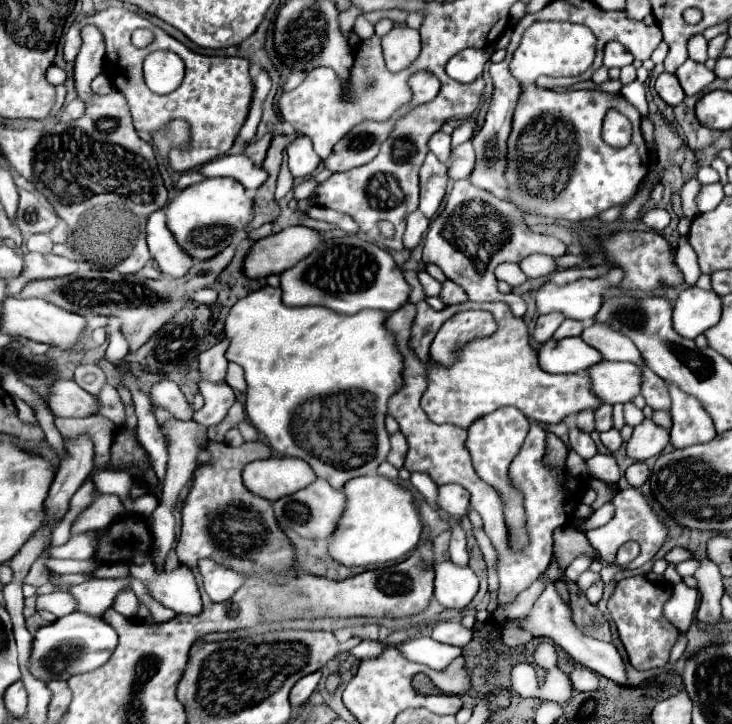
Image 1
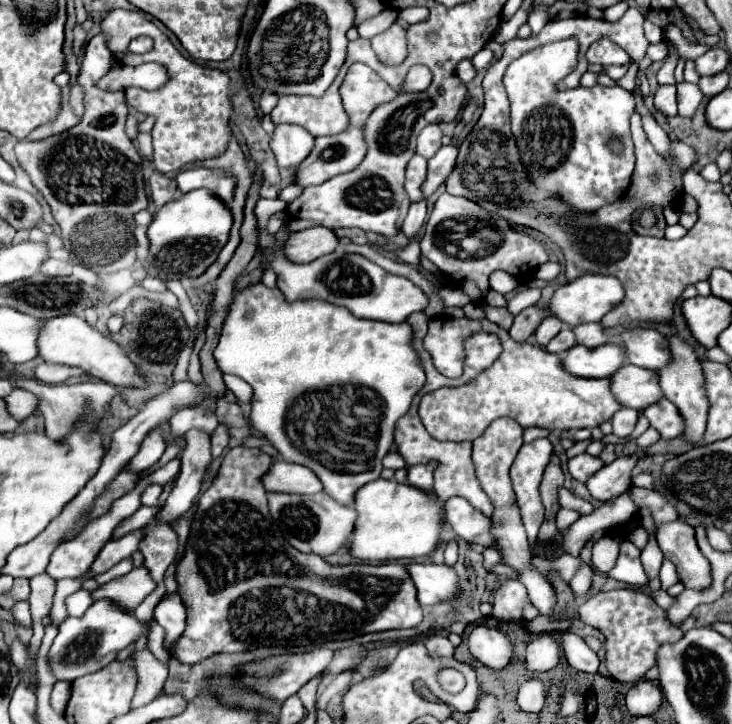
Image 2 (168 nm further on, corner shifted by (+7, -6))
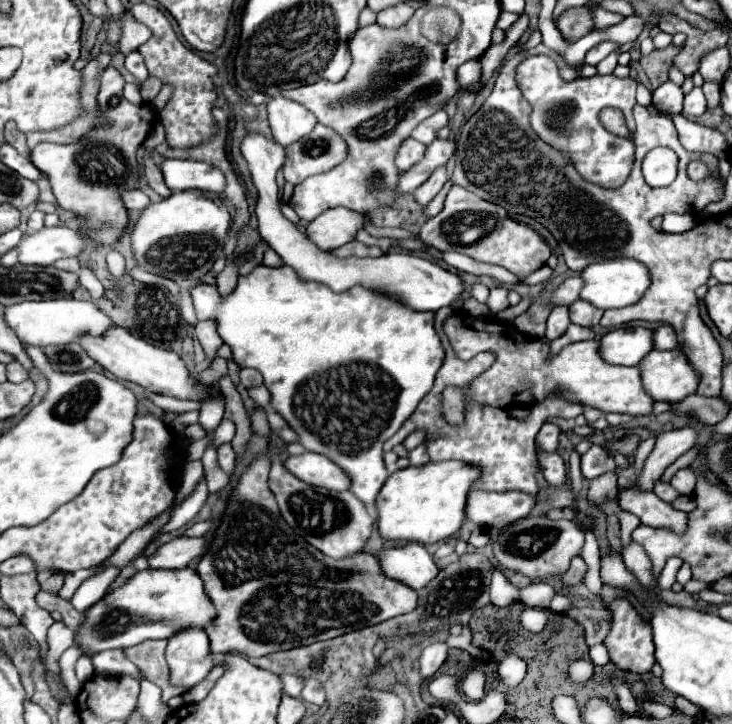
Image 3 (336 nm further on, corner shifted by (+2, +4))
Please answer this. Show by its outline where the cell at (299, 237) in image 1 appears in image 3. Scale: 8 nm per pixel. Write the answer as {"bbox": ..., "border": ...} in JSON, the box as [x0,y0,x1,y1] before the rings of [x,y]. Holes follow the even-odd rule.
{"bbox":[307,208,363,252],"border":[[[331,208],[309,222],[307,236],[317,248],[331,252],[353,240],[363,222],[363,214],[349,212],[347,208]]]}

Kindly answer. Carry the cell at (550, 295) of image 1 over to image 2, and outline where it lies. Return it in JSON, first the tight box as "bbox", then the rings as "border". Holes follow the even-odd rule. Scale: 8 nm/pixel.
{"bbox":[550,274,624,326],"border":[[[584,274],[570,284],[560,286],[550,302],[550,310],[556,318],[560,318],[568,326],[586,324],[586,322],[600,322],[616,304],[624,300],[624,286],[616,276],[602,276],[602,274]]]}

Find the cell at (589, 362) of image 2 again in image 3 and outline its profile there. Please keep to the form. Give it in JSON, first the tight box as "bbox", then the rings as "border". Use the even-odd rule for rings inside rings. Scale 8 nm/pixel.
{"bbox":[599,328,653,366],"border":[[[615,328],[599,342],[601,358],[619,366],[637,366],[649,350],[653,350],[653,340],[647,328]]]}

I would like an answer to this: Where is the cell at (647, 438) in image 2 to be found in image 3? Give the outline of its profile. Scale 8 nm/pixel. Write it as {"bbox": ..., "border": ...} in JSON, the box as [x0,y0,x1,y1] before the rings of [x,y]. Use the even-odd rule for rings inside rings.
{"bbox":[634,437,655,481],"border":[[[649,437],[648,439],[642,441],[637,449],[634,459],[636,481],[637,478],[639,478],[639,474],[641,473],[646,458],[649,456],[654,448],[655,441],[655,437]]]}

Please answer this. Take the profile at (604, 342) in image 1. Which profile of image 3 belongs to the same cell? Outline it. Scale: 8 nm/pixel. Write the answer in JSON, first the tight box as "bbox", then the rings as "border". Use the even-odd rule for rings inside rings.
{"bbox":[569,300,603,326],"border":[[[577,300],[569,306],[569,318],[573,324],[579,324],[579,326],[597,326],[599,320],[603,316],[603,310],[599,308],[593,308],[589,302],[583,302],[583,300]]]}

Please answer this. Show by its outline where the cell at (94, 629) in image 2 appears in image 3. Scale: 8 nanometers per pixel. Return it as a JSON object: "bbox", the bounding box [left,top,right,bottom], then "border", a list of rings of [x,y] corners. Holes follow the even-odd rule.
{"bbox":[75,568,215,656],"border":[[[181,568],[137,572],[123,586],[113,588],[103,600],[85,610],[83,618],[83,624],[75,632],[75,644],[85,656],[93,656],[103,650],[129,648],[151,638],[169,638],[185,626],[207,628],[213,622],[215,612],[197,572]]]}

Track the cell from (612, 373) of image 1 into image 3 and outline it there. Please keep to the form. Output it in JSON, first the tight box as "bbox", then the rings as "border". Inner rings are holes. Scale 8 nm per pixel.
{"bbox":[641,350,697,402],"border":[[[679,350],[649,352],[641,364],[641,382],[653,400],[677,402],[697,388],[697,374]]]}

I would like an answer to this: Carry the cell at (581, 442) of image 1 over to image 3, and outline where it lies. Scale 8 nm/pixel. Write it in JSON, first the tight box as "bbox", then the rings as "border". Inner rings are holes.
{"bbox":[581,446,617,480],"border":[[[591,446],[581,456],[581,472],[589,480],[593,480],[609,470],[615,470],[615,468],[617,468],[617,464],[615,464],[613,456],[609,456],[609,452],[603,446]]]}

